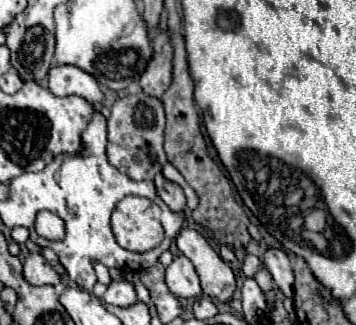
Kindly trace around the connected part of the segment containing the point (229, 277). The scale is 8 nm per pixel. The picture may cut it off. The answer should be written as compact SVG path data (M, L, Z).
M183 229L177 235L177 247L187 259L191 259L199 275L203 295L223 303L231 301L235 291L235 275L209 245L209 241L195 229Z

